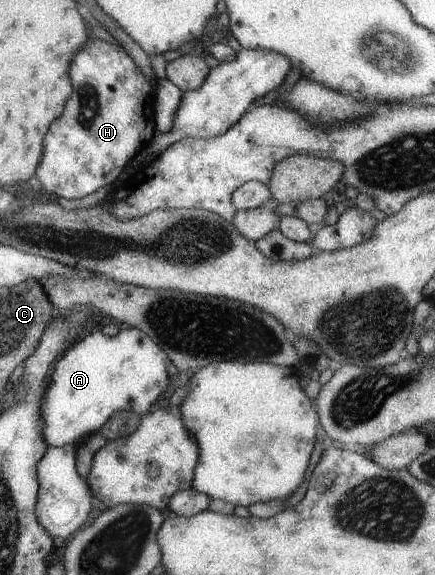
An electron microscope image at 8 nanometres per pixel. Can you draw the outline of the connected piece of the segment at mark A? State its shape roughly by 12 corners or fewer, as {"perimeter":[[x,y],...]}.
{"perimeter":[[131,326],[53,364],[46,445],[76,445],[117,411],[151,410],[164,351]]}

